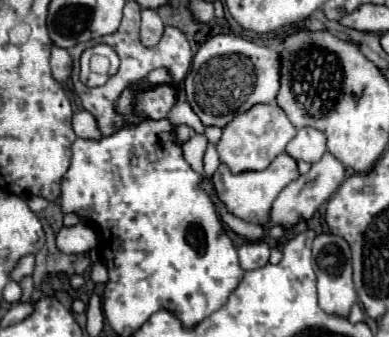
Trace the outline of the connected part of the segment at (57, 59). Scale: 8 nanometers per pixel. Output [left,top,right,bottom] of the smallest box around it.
[51,45,71,81]

